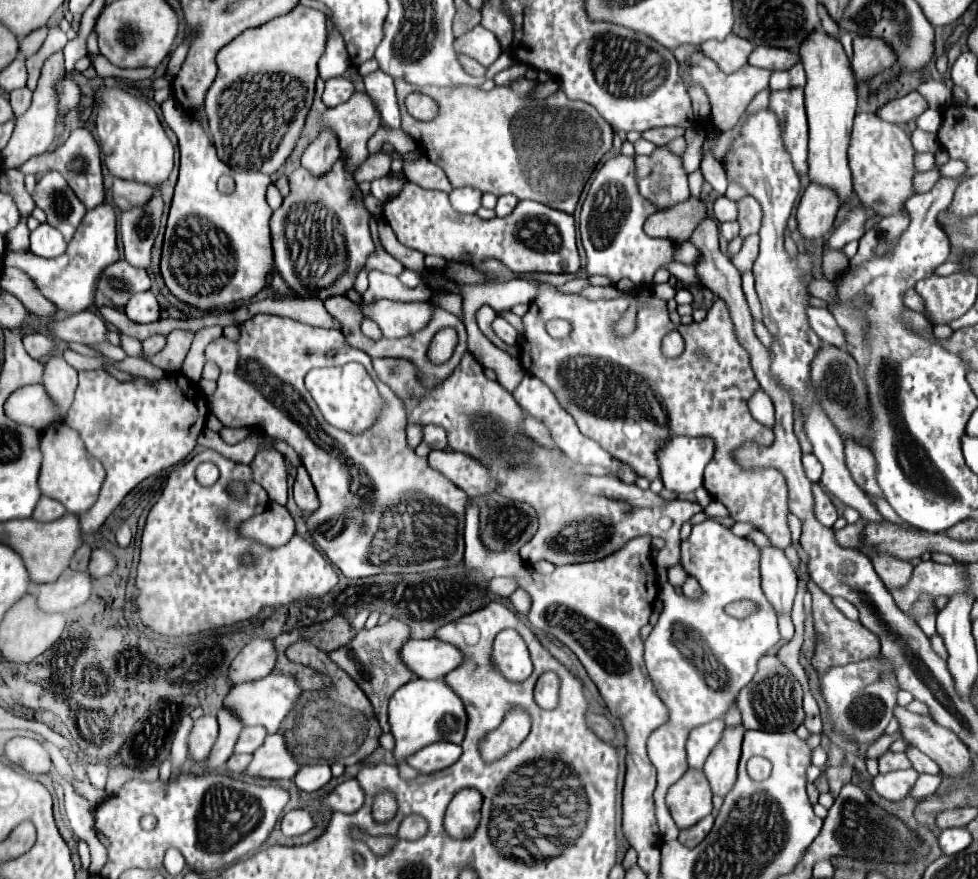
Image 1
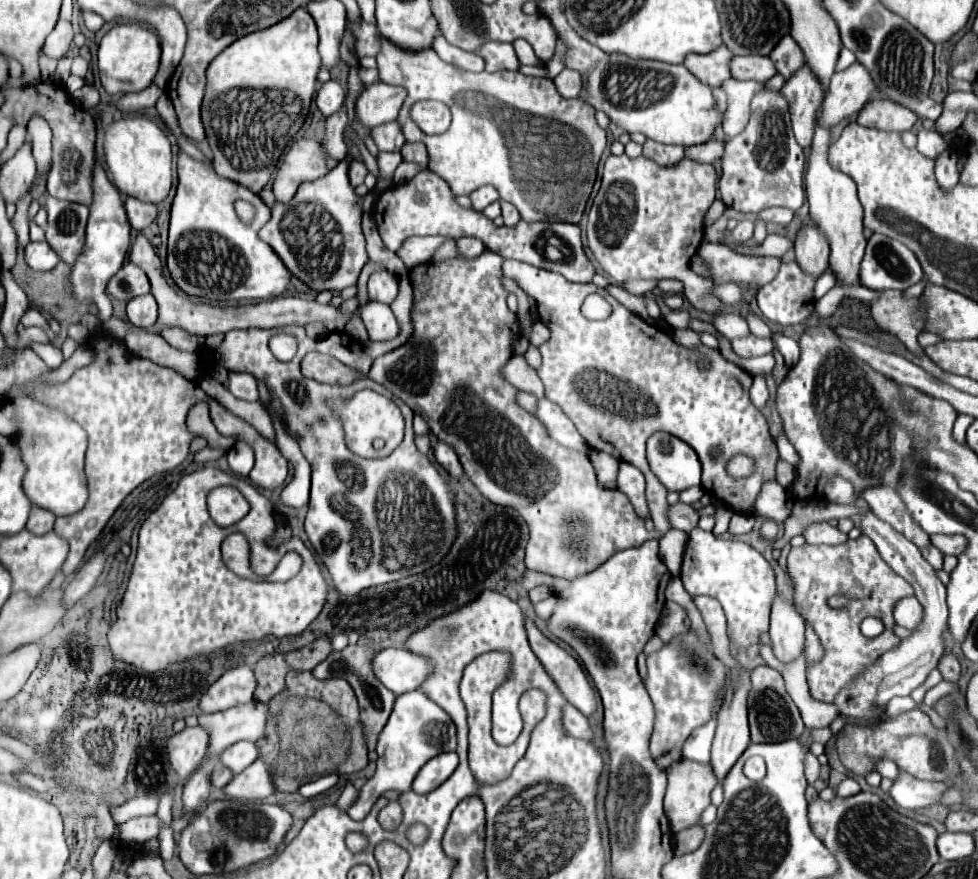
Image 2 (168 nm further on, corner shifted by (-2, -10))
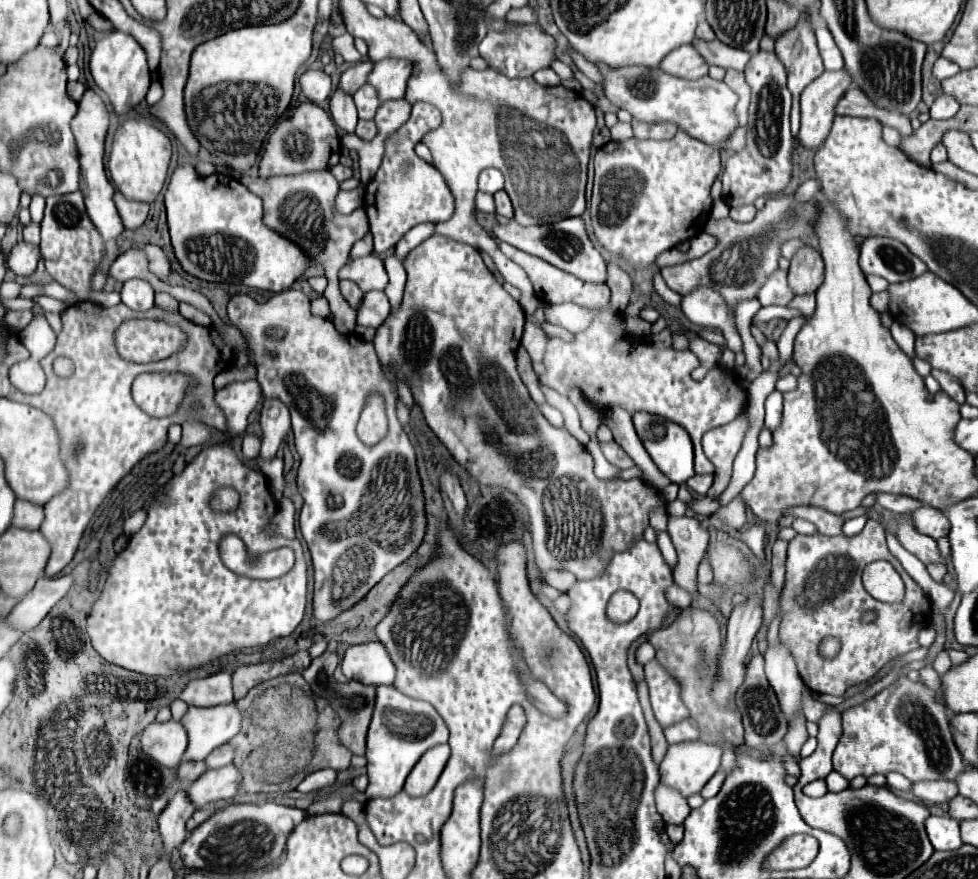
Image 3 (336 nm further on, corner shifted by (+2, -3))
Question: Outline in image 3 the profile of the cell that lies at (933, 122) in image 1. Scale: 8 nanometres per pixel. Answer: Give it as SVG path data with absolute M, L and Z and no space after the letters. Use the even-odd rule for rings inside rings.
M938 96L938 100L934 100L934 104L930 106L930 116L934 120L948 120L958 110L960 110L958 100L954 100L952 96Z

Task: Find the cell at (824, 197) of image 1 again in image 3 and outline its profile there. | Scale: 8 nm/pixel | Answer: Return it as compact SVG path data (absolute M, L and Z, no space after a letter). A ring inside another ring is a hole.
M808 244L802 246L790 262L788 272L790 288L794 288L794 294L816 292L818 286L822 284L822 276L824 276L824 260L820 252Z

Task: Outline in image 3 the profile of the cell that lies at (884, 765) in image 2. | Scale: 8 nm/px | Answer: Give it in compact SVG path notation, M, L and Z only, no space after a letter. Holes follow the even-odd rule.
M898 772L886 774L886 780L888 780L888 786L890 786L890 788L894 788L894 790L904 790L904 792L908 792L908 790L910 790L910 784L912 784L908 778L904 778L904 776L898 774Z

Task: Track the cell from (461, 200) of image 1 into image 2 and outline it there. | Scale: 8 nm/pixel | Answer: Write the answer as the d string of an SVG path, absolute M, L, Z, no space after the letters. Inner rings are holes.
M484 185L476 189L476 191L470 195L470 199L472 199L472 207L474 207L476 211L482 211L486 205L498 201L498 199L500 199L500 193L498 193L498 189L492 187L492 185Z

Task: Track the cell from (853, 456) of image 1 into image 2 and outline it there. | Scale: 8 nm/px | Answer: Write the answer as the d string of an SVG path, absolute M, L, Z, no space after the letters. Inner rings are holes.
M870 487L862 493L862 497L868 501L872 513L880 521L888 523L892 529L902 533L918 549L930 547L930 537L916 525L914 519L910 519L910 511L892 487Z

